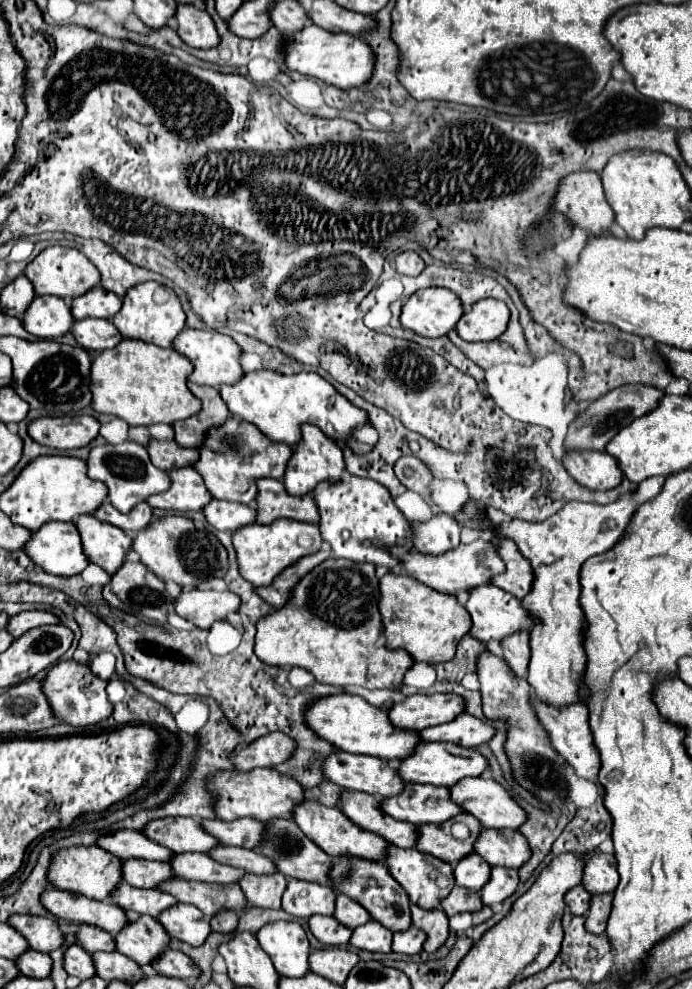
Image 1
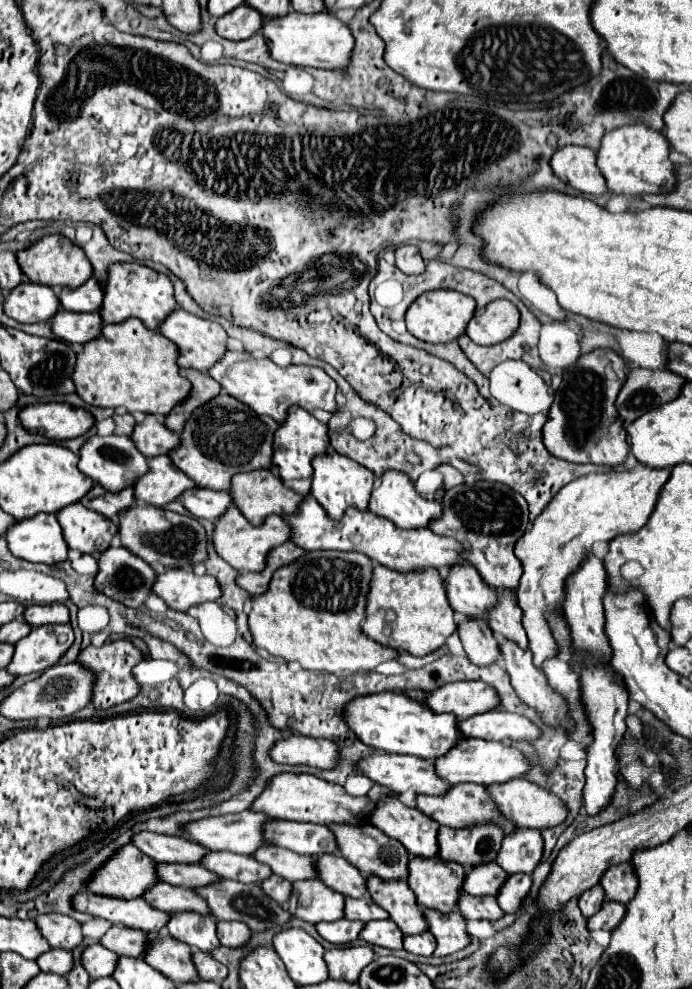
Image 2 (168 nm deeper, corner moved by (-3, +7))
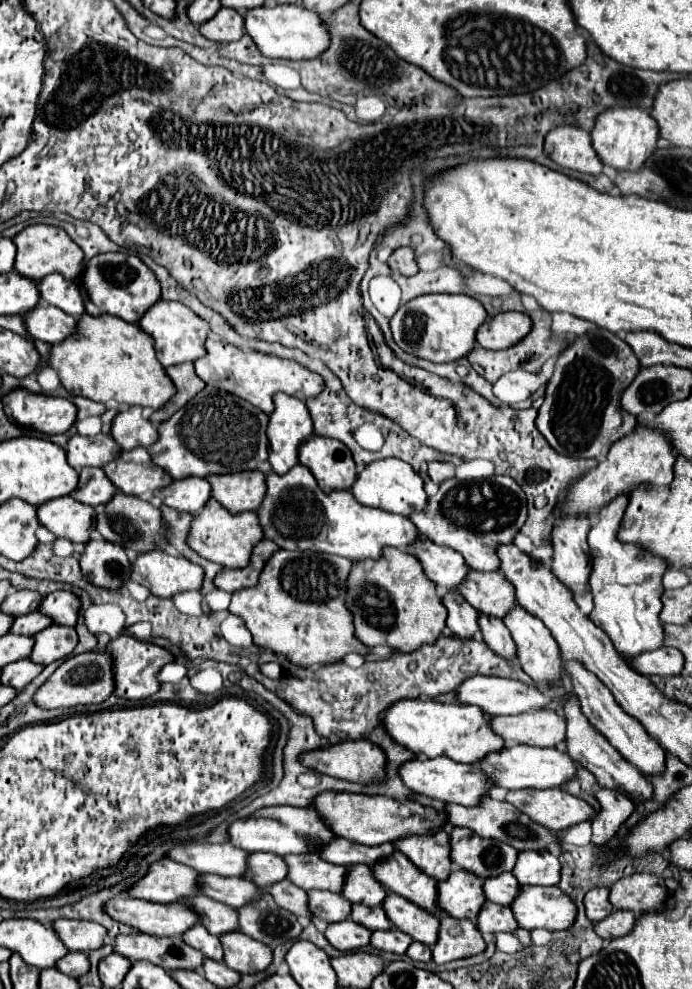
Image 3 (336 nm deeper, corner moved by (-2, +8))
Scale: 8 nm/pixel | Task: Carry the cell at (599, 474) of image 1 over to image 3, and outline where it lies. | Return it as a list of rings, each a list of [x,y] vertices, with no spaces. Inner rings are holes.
[[[595,329],[583,337],[577,337],[575,343],[559,355],[553,377],[547,381],[545,401],[537,417],[537,429],[547,439],[547,443],[561,455],[585,457],[585,459],[597,459],[601,455],[607,455],[609,447],[617,439],[629,435],[629,415],[623,411],[619,399],[623,389],[627,389],[633,377],[637,375],[637,371],[639,371],[639,359],[633,355],[633,349],[615,333],[605,329]]]

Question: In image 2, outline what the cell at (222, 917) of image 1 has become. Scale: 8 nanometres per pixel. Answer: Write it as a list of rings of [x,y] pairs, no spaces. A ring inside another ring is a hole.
[[[218,922],[218,940],[226,948],[242,948],[250,940],[252,932],[246,928],[246,924],[230,924],[230,922]]]

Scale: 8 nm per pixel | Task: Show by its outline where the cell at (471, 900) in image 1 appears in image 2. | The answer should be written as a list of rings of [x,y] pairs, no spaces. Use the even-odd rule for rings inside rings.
[[[462,892],[462,896],[460,896],[458,910],[462,912],[462,916],[466,920],[490,920],[490,922],[494,922],[494,920],[504,916],[496,898],[484,896],[482,900],[478,900],[476,896],[470,896],[466,892]]]

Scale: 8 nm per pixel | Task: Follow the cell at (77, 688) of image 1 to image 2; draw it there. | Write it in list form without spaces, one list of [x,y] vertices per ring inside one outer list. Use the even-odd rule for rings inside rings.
[[[126,638],[122,640],[108,640],[104,646],[100,648],[94,648],[94,646],[88,646],[80,652],[80,658],[78,658],[84,666],[88,666],[94,674],[96,674],[96,684],[94,684],[94,700],[92,700],[92,706],[98,708],[98,710],[106,710],[110,706],[116,706],[116,704],[122,704],[122,702],[128,702],[132,700],[138,692],[140,692],[140,686],[132,674],[132,668],[144,660],[144,654]]]

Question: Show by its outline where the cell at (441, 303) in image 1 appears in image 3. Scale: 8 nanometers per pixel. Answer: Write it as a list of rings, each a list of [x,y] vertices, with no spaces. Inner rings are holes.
[[[421,295],[397,309],[391,317],[391,331],[403,351],[445,363],[465,357],[475,347],[475,331],[485,319],[487,313],[483,305],[469,295]]]

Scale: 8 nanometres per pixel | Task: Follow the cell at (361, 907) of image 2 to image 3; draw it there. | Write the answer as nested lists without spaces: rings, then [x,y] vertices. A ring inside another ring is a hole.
[[[355,903],[351,907],[351,919],[361,923],[363,927],[377,931],[377,929],[389,929],[391,921],[387,919],[385,911],[381,911],[381,907],[365,907],[361,903]]]

